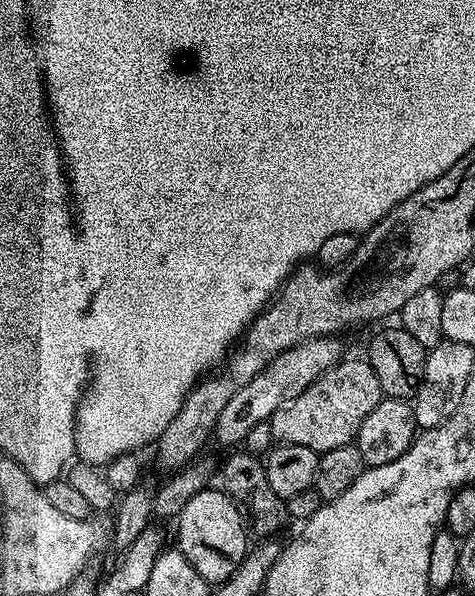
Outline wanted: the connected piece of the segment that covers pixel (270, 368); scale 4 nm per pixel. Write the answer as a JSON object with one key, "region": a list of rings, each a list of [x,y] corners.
{"region":[[[333,338],[308,340],[305,344],[280,352],[254,380],[244,381],[231,402],[223,406],[223,414],[219,414],[215,429],[216,439],[221,439],[225,444],[240,445],[244,442],[251,426],[266,423],[275,410],[283,407],[288,400],[303,394],[303,390],[310,388],[328,368],[334,368],[339,363],[337,343]]]}

